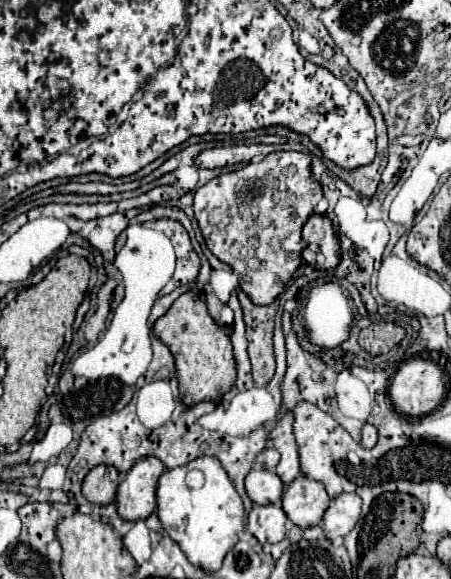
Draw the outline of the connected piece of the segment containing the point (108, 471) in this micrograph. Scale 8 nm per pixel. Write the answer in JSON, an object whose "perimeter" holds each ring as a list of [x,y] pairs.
{"perimeter":[[[97,465],[93,467],[83,481],[83,495],[95,505],[109,505],[115,501],[119,483],[119,473],[115,467]]]}

